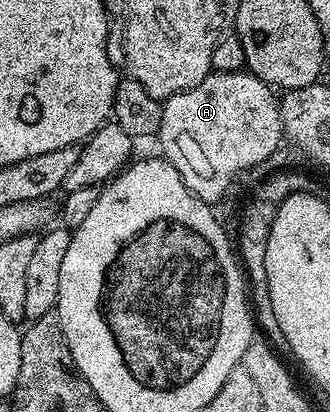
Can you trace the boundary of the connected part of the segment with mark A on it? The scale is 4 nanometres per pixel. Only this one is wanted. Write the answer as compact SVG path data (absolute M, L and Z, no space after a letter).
M236 70L235 72L223 72L222 74L211 72L203 80L203 84L195 84L195 88L191 88L187 92L179 92L175 96L164 99L163 102L163 120L161 121L161 132L159 141L161 141L160 153L165 161L171 163L179 172L181 179L187 184L187 188L196 198L201 198L204 202L217 204L217 201L224 196L229 190L232 182L238 181L239 175L247 168L251 168L255 164L259 164L263 160L267 160L267 156L271 156L282 145L283 131L281 128L281 107L279 98L274 87L267 85L263 80L259 80L256 76L245 70Z

